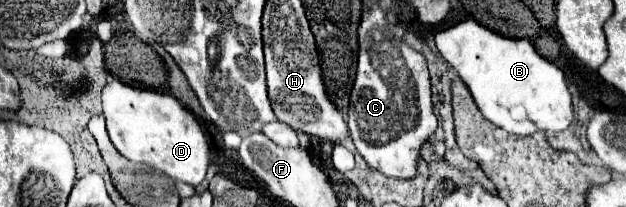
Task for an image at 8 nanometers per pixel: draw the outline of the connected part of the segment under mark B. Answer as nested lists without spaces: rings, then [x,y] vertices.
[[[464,20],[456,26],[440,30],[434,40],[438,54],[468,86],[478,110],[498,128],[510,134],[528,136],[538,130],[560,132],[572,124],[572,98],[564,72],[542,58],[530,40],[500,36],[480,26],[476,20]]]

